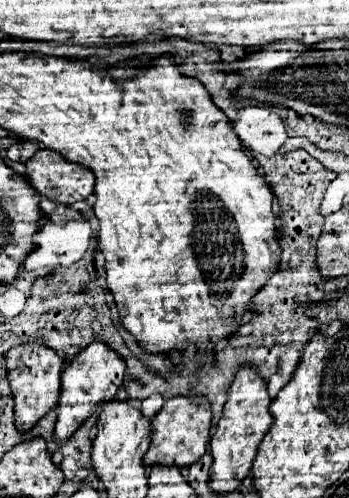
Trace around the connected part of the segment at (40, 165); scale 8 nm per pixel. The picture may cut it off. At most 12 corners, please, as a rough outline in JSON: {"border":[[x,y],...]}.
{"border":[[55,150],[27,160],[27,180],[57,204],[93,194],[95,176]]}

